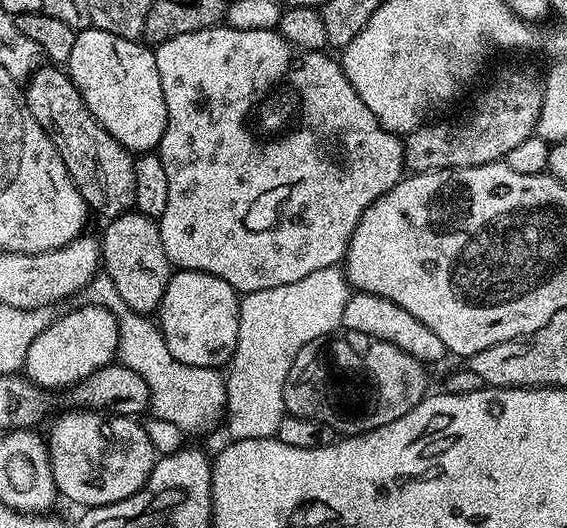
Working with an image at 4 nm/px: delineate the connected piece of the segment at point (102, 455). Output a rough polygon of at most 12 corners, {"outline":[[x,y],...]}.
{"outline":[[67,409],[45,435],[80,508],[140,491],[157,454],[122,415]]}

